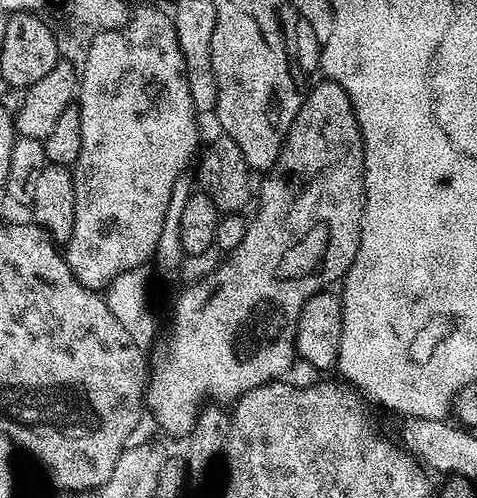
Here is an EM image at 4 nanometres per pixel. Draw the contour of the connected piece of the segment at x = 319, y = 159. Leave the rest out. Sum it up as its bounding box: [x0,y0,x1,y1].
[143,80,364,440]

